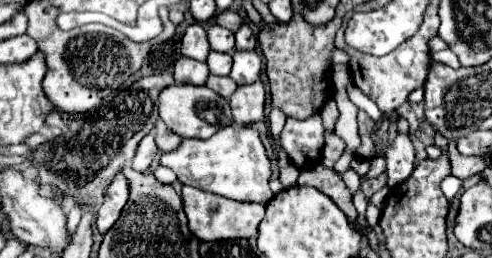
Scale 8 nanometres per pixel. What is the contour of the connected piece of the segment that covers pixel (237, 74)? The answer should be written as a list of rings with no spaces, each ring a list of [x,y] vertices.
[[[234,49],[232,53],[234,65],[232,65],[232,73],[230,77],[238,83],[238,85],[246,85],[246,83],[254,83],[260,79],[260,57],[256,51],[244,51],[244,49]]]

